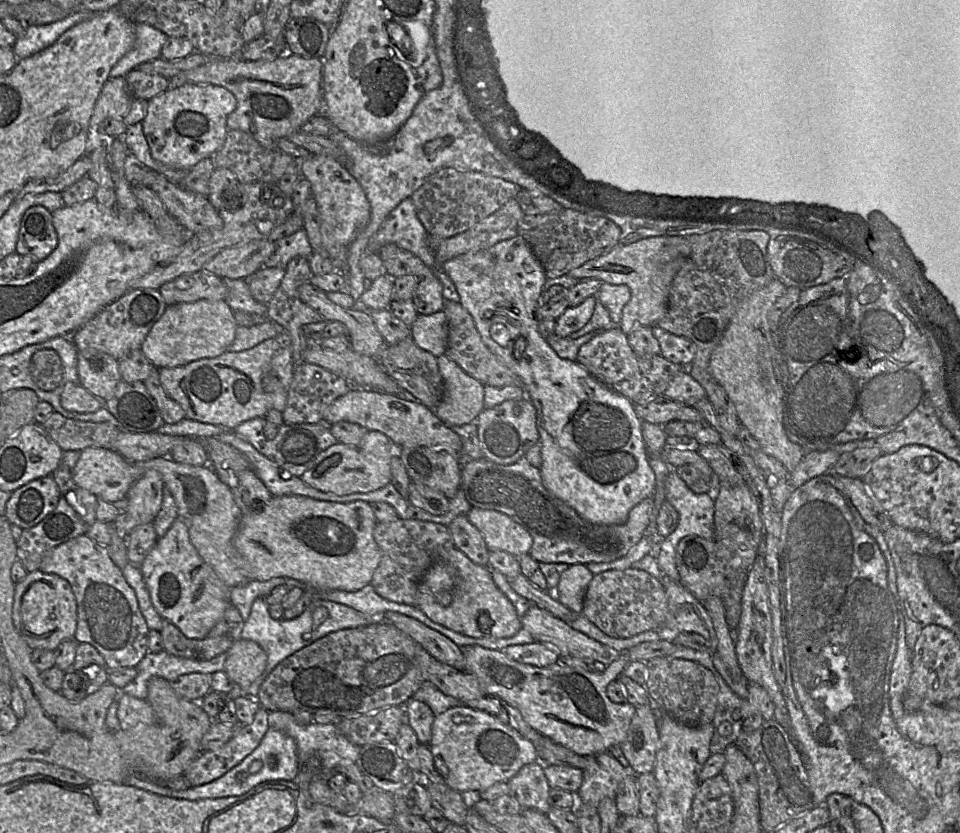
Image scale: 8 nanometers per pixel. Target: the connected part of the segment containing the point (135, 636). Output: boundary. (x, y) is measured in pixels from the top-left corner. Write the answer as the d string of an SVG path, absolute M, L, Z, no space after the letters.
M82 534L51 548L45 555L39 571L66 579L76 597L75 640L94 646L105 659L107 669L136 667L149 652L150 629L139 609L134 589L111 559L108 547Z

